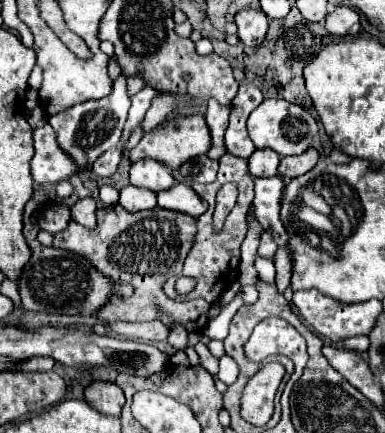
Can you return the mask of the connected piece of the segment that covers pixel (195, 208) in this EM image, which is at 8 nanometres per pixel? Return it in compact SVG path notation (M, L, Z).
M178 183L178 185L158 193L158 207L186 213L196 219L208 209L208 203L204 199L200 199L192 187Z

